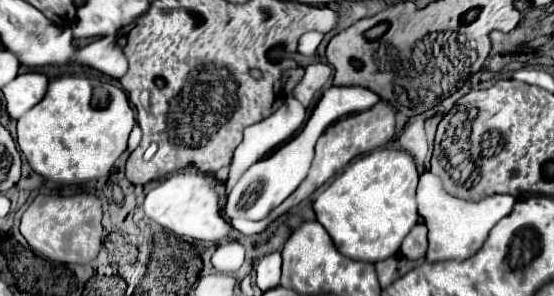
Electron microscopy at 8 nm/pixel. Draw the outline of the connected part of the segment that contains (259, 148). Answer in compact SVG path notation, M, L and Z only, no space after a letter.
M288 97L284 101L284 105L280 109L276 109L270 117L266 117L266 119L254 123L254 125L250 125L250 127L246 127L244 129L244 141L238 145L238 149L234 153L234 159L232 159L232 165L230 165L230 177L226 181L226 193L240 179L240 173L244 173L244 169L248 169L252 163L260 161L262 157L270 155L276 147L280 147L282 143L286 143L302 127L304 115L306 115L304 105L300 101L296 101L296 97Z

